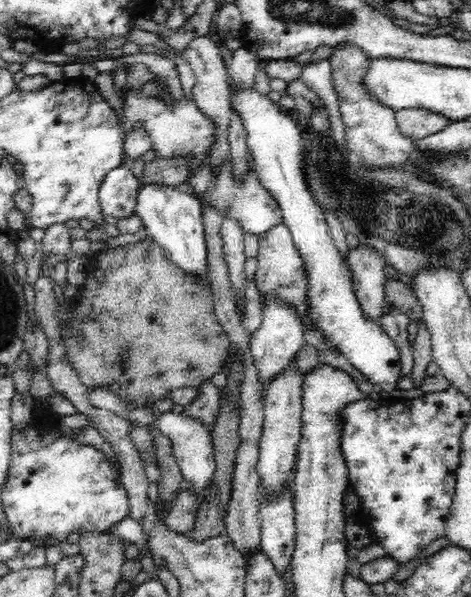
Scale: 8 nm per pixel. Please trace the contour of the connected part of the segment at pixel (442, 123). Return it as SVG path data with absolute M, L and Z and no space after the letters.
M421 109L395 112L395 120L401 134L415 142L441 132L452 122L443 115Z

